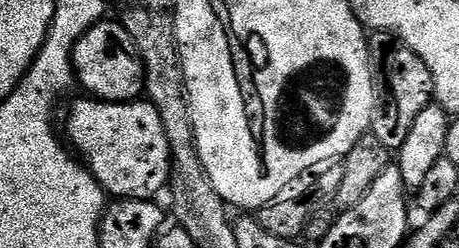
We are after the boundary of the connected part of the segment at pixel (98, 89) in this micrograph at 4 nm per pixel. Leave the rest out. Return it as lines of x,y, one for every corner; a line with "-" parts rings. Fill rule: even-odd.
103,18
76,42
74,75
79,85
87,88
91,97
107,102
129,102
143,95
146,67
124,26
117,19

